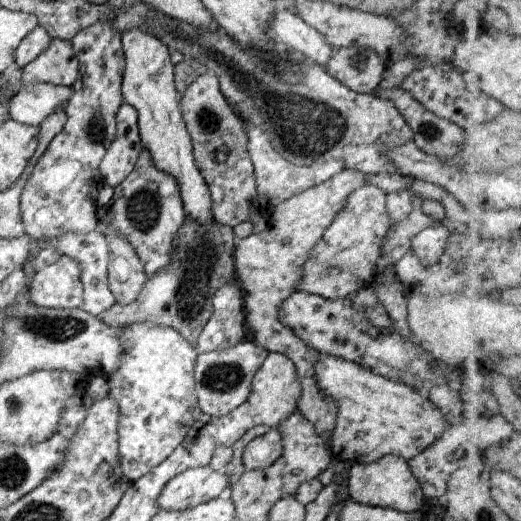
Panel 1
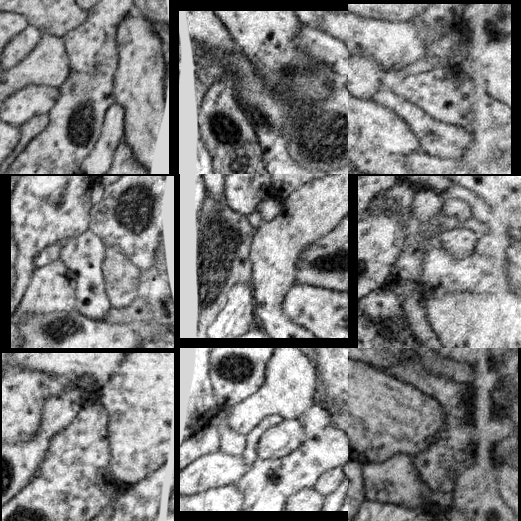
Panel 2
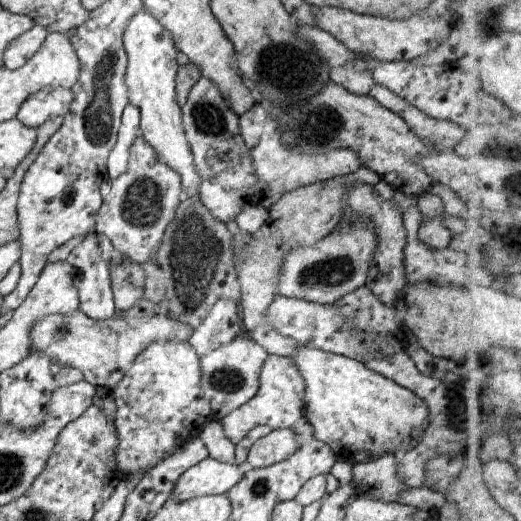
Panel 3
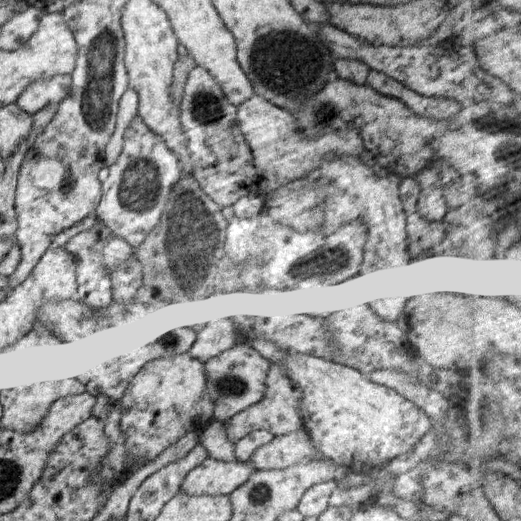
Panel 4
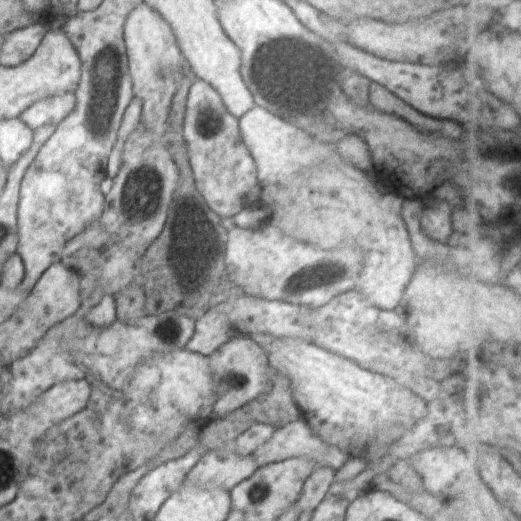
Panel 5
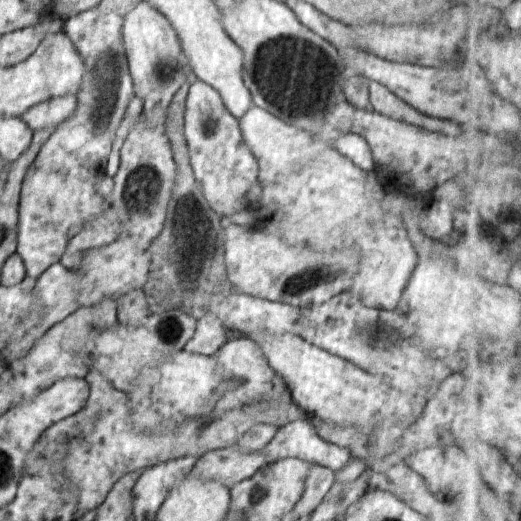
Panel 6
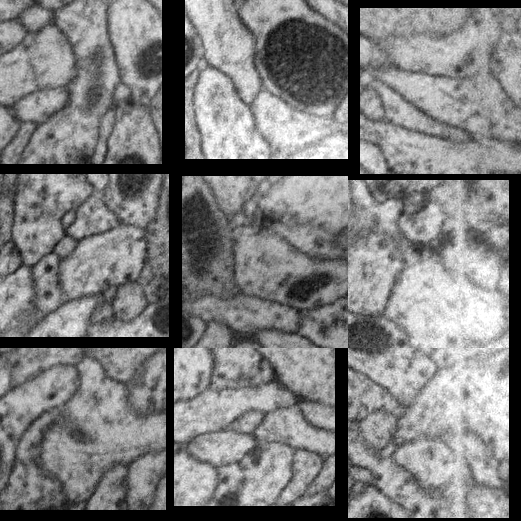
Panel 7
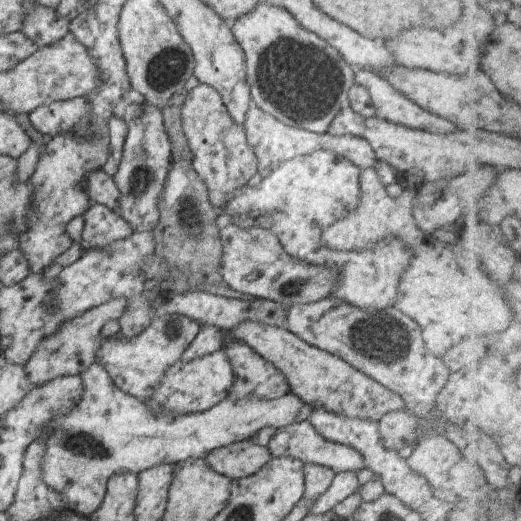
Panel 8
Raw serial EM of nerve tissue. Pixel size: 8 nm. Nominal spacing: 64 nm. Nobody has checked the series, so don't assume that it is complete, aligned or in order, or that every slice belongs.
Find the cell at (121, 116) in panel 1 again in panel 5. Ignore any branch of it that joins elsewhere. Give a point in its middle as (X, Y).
(132, 117)

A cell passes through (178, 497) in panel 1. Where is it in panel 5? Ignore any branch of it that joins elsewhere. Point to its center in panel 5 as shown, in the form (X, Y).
(216, 470)

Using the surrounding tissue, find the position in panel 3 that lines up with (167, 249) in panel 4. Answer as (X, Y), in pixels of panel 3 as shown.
(169, 262)

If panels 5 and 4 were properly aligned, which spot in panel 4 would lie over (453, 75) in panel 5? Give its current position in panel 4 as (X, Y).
(449, 54)

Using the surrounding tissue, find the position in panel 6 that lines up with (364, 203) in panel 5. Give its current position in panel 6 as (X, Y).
(364, 203)

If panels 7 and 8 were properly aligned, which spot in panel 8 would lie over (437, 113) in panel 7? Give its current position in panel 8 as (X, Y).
(424, 105)

